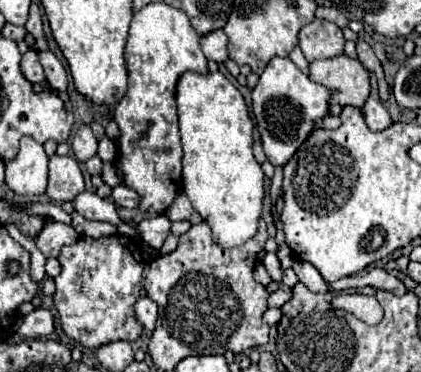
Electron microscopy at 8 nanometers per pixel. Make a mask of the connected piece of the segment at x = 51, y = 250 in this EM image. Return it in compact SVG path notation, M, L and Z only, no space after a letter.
M47 222L41 234L35 238L35 242L45 258L57 258L61 248L77 242L77 238L79 234L75 232L73 226L67 226L61 222Z

